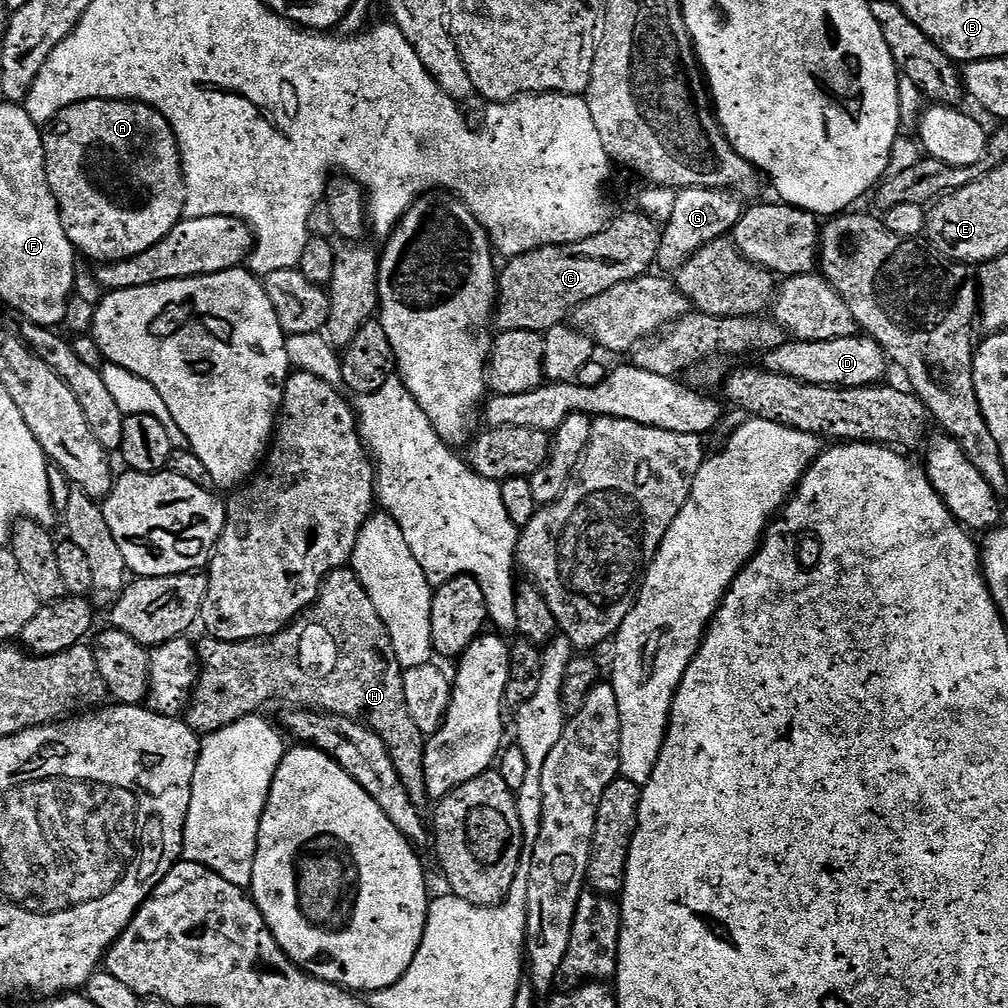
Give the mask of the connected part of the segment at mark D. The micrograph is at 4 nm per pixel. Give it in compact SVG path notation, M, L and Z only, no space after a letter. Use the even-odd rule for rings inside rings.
M857 334L850 338L830 338L829 340L798 340L790 338L785 344L762 356L762 366L767 372L782 374L786 378L798 378L798 382L806 382L814 386L830 386L831 388L871 388L879 385L880 380L890 369L888 355L884 347L867 334Z

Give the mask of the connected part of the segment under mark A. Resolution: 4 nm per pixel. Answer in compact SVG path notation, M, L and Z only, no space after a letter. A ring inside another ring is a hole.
M87 100L86 102L78 102L74 106L59 112L56 119L47 125L43 137L46 176L49 179L50 190L53 191L54 198L57 199L62 226L65 227L70 242L81 257L89 256L90 259L96 260L95 262L134 258L134 254L142 254L142 250L150 250L150 246L162 242L162 238L166 238L166 234L170 234L170 230L174 230L174 226L185 219L186 186L184 185L184 167L180 161L180 147L170 122L157 108L142 104L138 100Z

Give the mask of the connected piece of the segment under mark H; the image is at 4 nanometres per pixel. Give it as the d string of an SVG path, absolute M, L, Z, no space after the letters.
M345 566L331 572L320 589L320 597L316 599L316 603L276 636L269 636L267 640L242 642L204 638L204 641L196 644L196 656L200 659L200 677L196 680L196 688L192 691L192 700L188 703L186 713L190 730L194 730L201 737L208 736L242 718L259 713L260 707L271 700L281 700L282 703L288 704L284 706L292 708L329 712L335 716L359 720L377 732L388 747L398 776L402 778L402 784L406 786L406 792L410 794L414 806L421 810L429 807L424 753L426 738L422 730L418 730L414 718L410 718L410 710L406 710L404 669L400 667L394 654L390 634L382 618L378 618L374 602L370 602L370 594L366 594L362 582L351 567Z

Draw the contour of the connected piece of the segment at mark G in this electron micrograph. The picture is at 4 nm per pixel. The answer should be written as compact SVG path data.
M686 188L678 193L670 220L664 223L661 233L657 267L661 271L679 271L693 254L712 241L729 235L741 218L744 202L731 189Z

